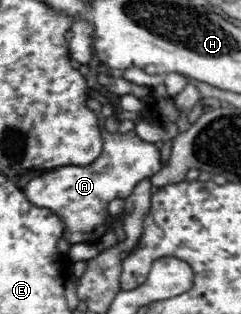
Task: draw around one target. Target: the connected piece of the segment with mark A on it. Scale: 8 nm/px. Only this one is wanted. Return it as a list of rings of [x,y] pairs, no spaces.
[[[133,130],[127,134],[105,132],[103,152],[93,164],[47,170],[33,178],[23,192],[31,204],[49,208],[59,214],[59,218],[65,222],[63,236],[67,242],[95,242],[107,230],[105,218],[109,216],[109,202],[113,198],[127,198],[141,180],[151,178],[161,168],[163,164],[159,162],[159,150],[155,144],[143,142]]]

